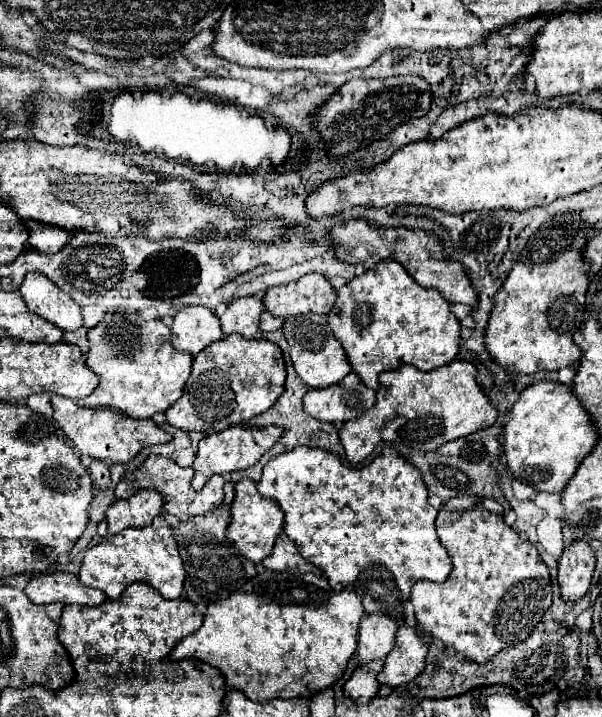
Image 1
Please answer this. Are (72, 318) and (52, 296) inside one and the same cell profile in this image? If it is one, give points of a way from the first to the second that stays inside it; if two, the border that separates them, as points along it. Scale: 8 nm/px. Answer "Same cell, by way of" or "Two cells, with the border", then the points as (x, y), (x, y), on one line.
Same cell, by way of (57, 316)

